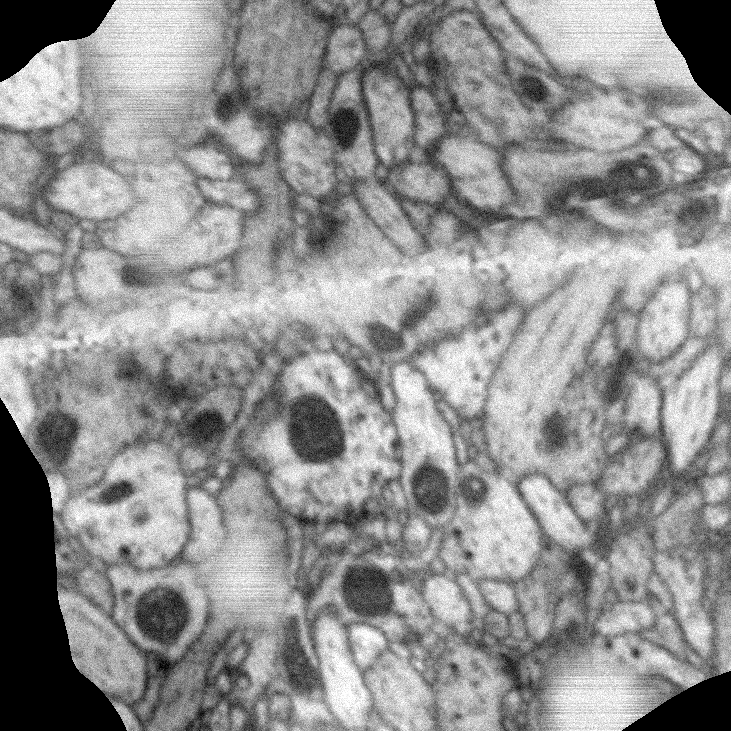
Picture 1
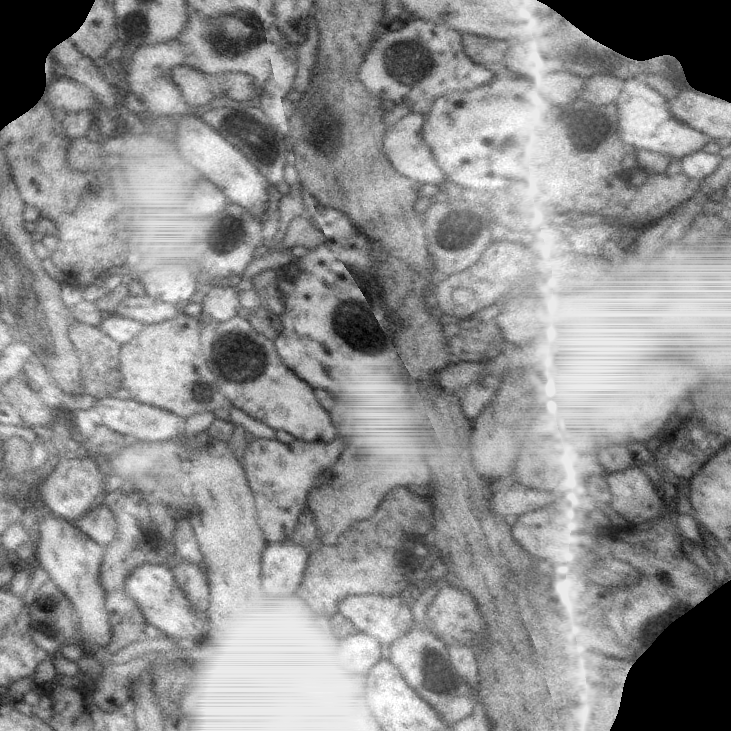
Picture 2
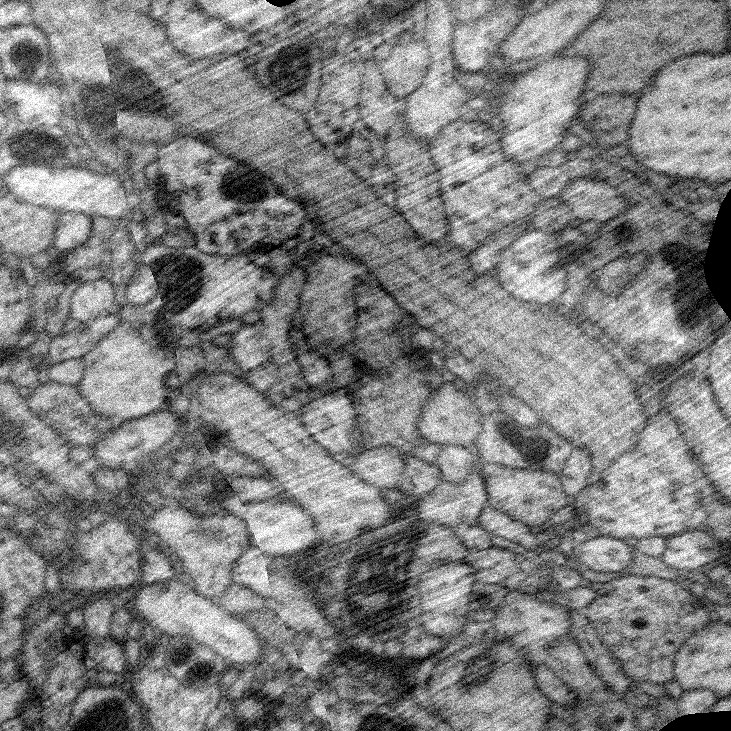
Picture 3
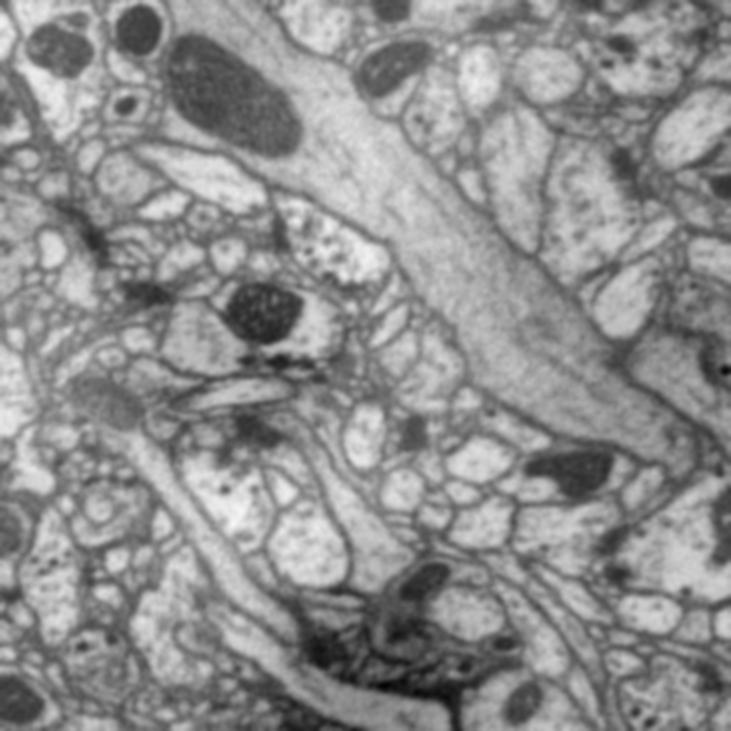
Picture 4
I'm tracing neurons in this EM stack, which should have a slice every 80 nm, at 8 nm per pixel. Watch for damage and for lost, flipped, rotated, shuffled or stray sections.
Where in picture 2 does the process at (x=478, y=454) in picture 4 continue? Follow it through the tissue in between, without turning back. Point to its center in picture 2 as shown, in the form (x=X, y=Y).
(x=384, y=618)

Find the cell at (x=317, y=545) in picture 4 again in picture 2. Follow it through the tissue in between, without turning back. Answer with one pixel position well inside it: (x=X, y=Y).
(x=160, y=600)

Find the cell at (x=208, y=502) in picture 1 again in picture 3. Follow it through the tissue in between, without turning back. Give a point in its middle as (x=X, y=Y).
(x=191, y=33)

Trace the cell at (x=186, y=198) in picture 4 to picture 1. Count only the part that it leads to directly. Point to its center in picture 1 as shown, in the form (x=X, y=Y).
(x=366, y=640)

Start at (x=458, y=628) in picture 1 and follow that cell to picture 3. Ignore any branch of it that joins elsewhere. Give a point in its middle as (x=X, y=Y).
(x=92, y=300)

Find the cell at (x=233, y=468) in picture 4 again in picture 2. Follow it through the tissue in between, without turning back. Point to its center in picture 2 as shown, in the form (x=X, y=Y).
(x=134, y=529)

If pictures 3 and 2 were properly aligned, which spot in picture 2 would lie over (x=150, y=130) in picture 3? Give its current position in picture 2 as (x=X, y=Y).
(x=316, y=189)

